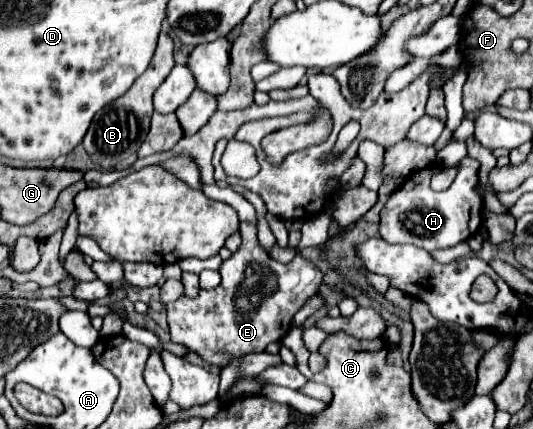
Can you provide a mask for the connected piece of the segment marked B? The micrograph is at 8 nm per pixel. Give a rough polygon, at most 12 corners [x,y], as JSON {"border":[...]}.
{"border":[[162,33],[146,73],[94,117],[82,145],[104,171],[144,143],[174,67]]}

